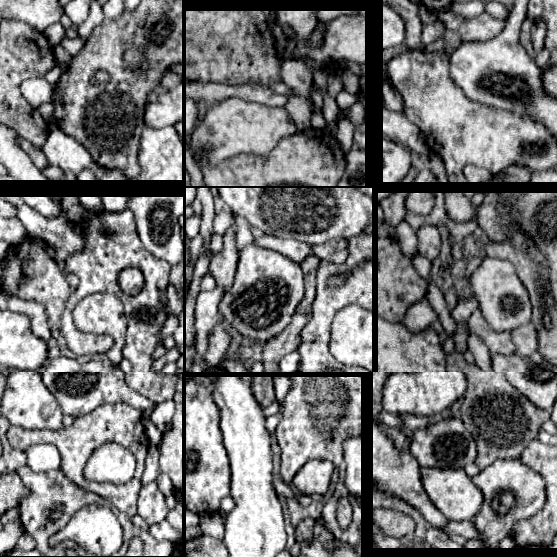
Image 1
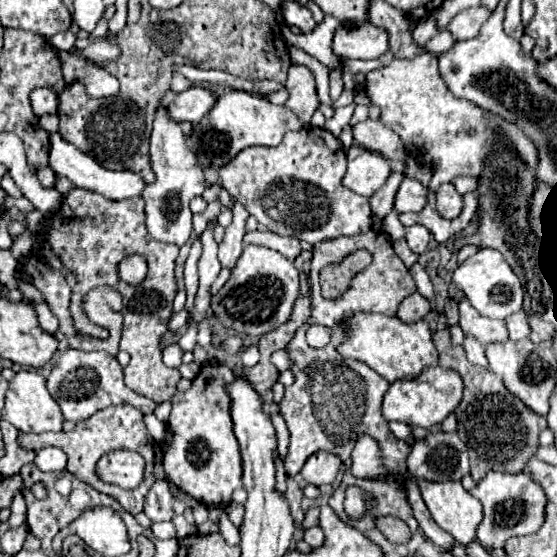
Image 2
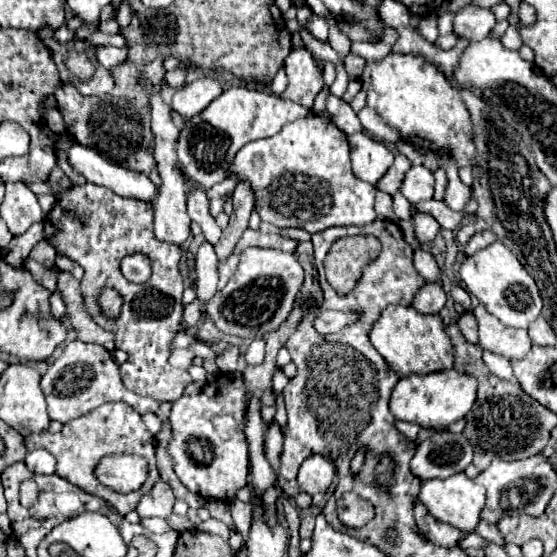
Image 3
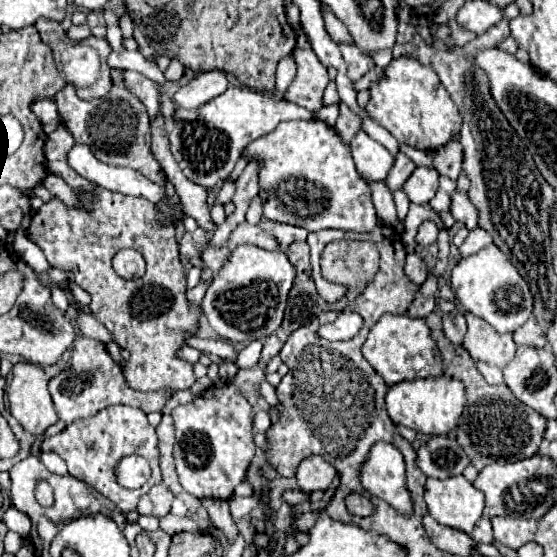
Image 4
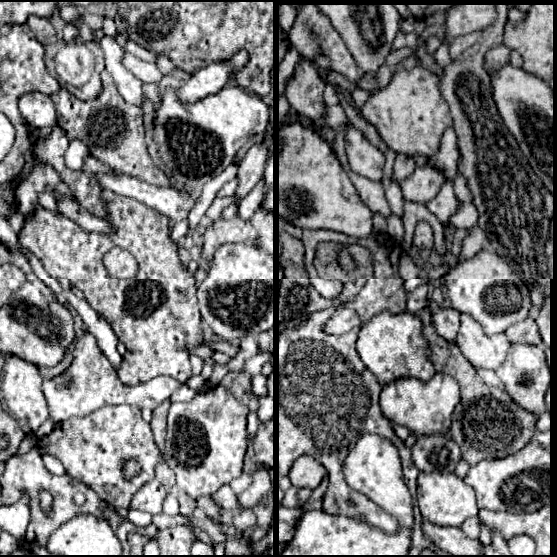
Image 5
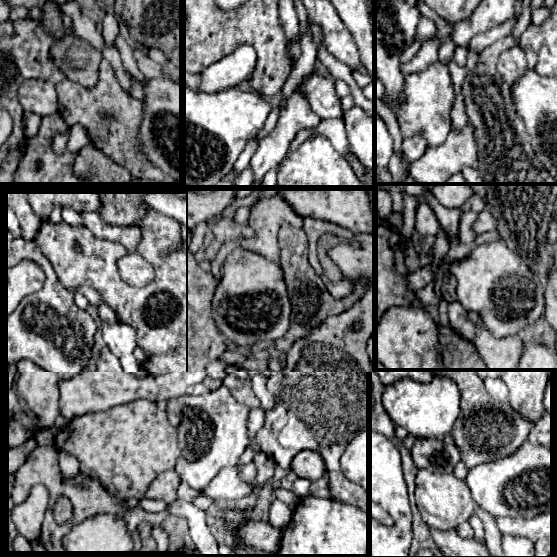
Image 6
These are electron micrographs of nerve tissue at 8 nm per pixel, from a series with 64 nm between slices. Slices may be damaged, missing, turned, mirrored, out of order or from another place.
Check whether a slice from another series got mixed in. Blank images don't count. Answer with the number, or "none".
none

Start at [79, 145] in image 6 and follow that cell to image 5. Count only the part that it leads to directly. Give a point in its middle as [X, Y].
[74, 157]

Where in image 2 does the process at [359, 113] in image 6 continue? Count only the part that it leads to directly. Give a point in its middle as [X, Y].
[367, 173]

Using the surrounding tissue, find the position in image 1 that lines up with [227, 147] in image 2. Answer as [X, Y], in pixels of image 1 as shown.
[215, 155]

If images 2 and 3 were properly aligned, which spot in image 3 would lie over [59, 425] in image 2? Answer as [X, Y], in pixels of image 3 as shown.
[49, 424]

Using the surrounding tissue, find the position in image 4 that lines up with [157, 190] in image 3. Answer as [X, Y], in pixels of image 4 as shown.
[150, 187]

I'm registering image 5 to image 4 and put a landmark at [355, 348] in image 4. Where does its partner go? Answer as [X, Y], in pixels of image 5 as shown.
[347, 345]

